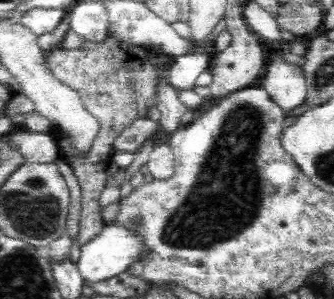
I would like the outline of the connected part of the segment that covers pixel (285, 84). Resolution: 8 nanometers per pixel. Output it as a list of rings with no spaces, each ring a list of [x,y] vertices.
[[[274,53],[268,60],[263,87],[284,114],[290,115],[306,104],[308,88],[305,81],[301,67],[282,61],[281,55]]]

